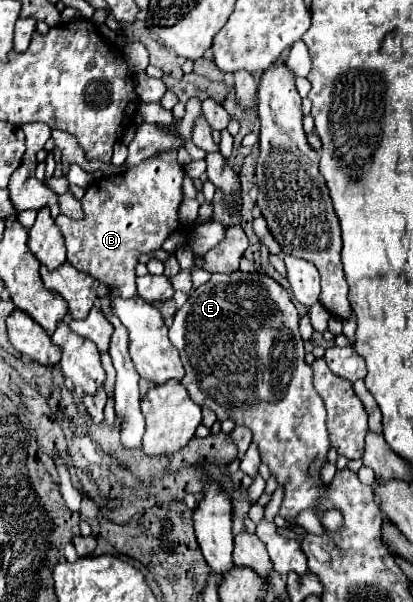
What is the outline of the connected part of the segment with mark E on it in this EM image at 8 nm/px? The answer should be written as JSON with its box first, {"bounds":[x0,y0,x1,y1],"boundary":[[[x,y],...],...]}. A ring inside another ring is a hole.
{"bounds":[168,271,344,529],"boundary":[[[238,271],[238,273],[216,273],[210,277],[210,281],[206,281],[204,285],[196,287],[188,301],[176,311],[174,315],[174,321],[168,329],[168,337],[172,341],[172,345],[180,351],[180,359],[182,359],[182,365],[186,369],[186,375],[182,379],[182,385],[184,389],[188,391],[190,399],[200,405],[200,407],[208,407],[216,413],[218,421],[226,421],[226,419],[232,419],[236,425],[244,425],[252,431],[252,441],[258,445],[258,451],[260,451],[260,457],[262,457],[262,463],[270,467],[270,473],[274,475],[274,479],[278,481],[278,485],[284,489],[284,501],[282,501],[282,507],[280,507],[280,515],[286,517],[286,519],[294,519],[298,517],[302,511],[312,511],[318,519],[320,519],[320,525],[324,529],[340,529],[340,525],[344,523],[342,517],[340,517],[340,511],[338,509],[322,509],[320,503],[324,501],[324,497],[328,497],[328,491],[326,491],[326,485],[322,483],[320,479],[320,469],[324,467],[324,463],[328,461],[328,449],[330,449],[330,433],[328,433],[328,427],[326,427],[326,409],[324,409],[324,401],[322,397],[314,391],[312,387],[312,367],[304,361],[304,343],[302,343],[302,337],[300,337],[300,331],[298,331],[298,321],[300,321],[300,315],[294,307],[294,303],[290,301],[290,295],[288,291],[276,283],[274,279],[270,279],[268,275],[260,273],[260,271],[254,271],[254,273],[244,273],[244,271]]]}

